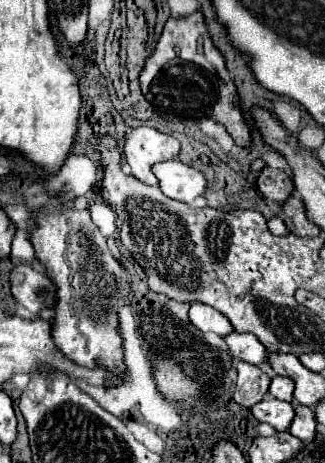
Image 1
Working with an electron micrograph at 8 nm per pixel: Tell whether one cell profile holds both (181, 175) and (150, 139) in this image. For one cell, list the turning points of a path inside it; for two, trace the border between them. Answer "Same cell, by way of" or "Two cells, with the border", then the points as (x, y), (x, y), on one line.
Two cells, with the border (158, 186), (158, 180), (157, 177), (153, 174), (152, 167), (159, 162), (178, 159)

